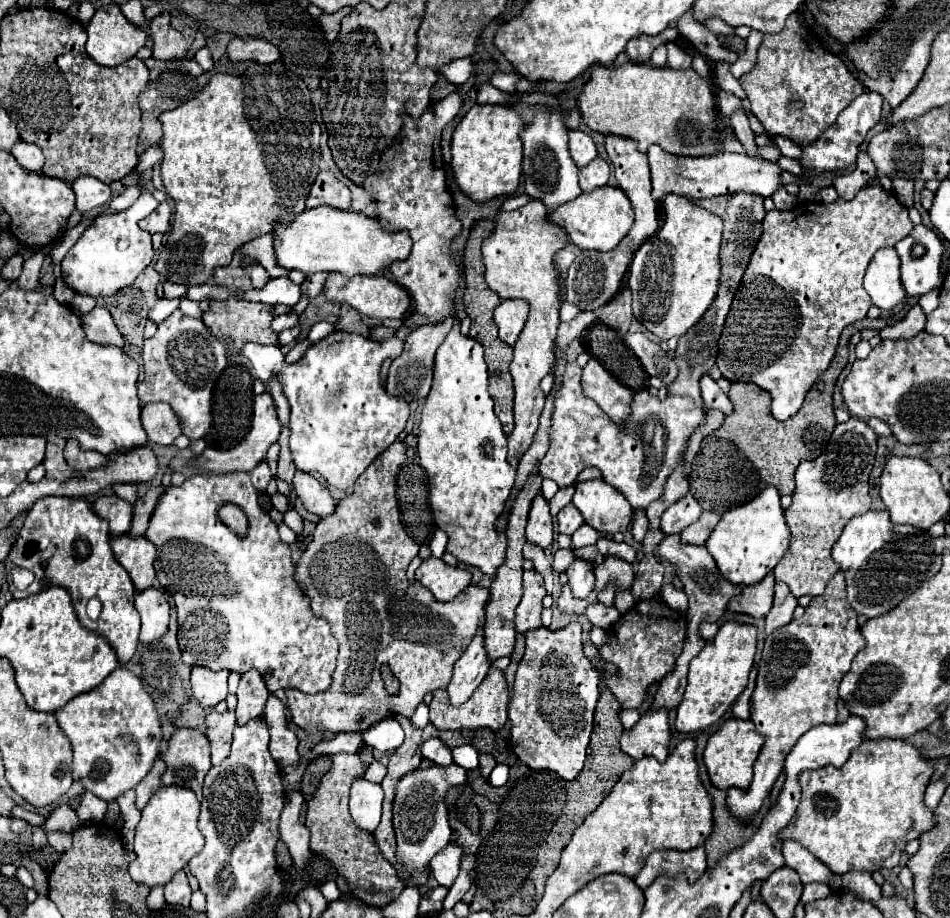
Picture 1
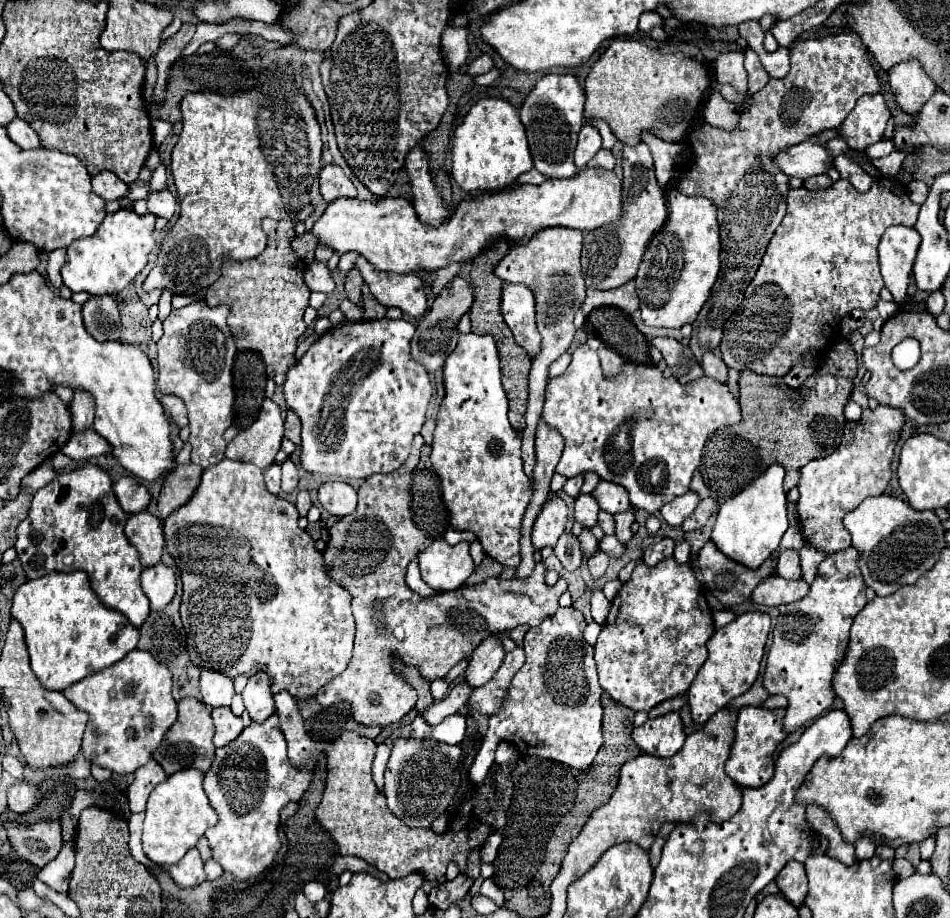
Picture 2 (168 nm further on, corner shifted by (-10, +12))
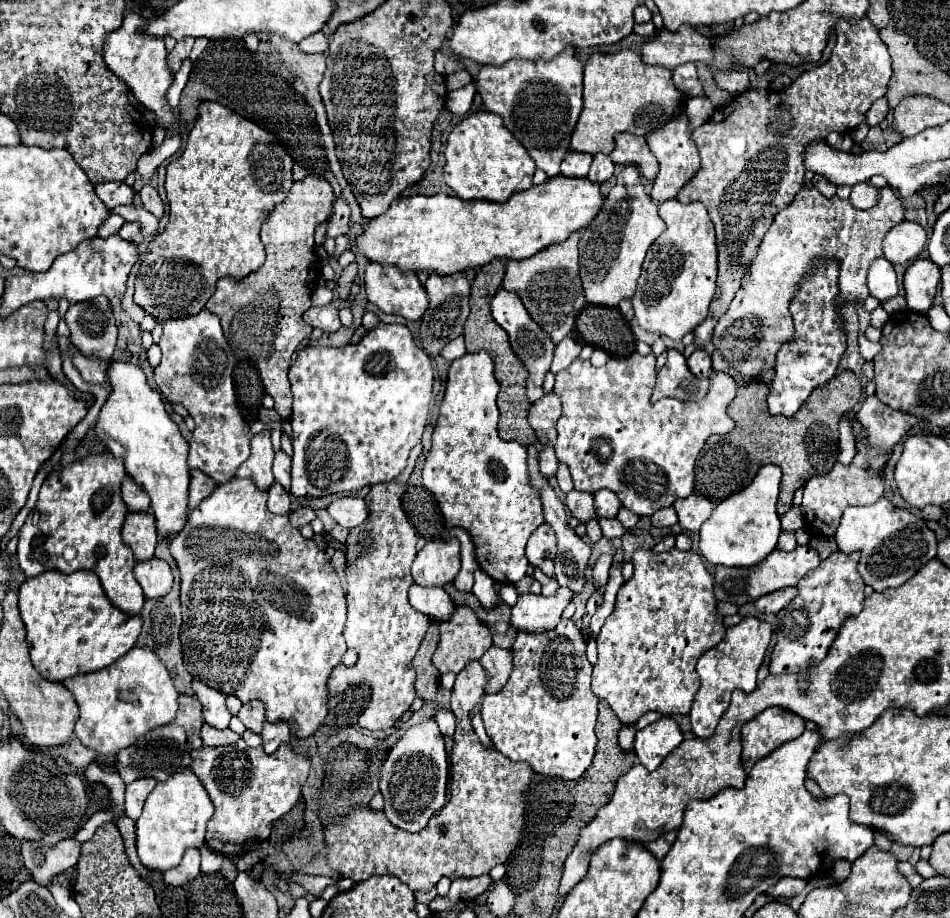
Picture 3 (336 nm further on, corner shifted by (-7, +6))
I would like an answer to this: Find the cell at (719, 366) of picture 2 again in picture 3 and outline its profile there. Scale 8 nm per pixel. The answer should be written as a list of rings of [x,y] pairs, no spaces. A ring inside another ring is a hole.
[[[695,350],[695,352],[687,358],[687,366],[689,366],[689,370],[691,370],[697,378],[701,378],[701,380],[709,378],[709,374],[713,372],[711,356],[709,356],[705,350]]]

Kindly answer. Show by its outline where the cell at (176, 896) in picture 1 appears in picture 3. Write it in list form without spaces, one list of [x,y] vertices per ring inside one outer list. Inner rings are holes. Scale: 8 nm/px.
[[[189,848],[185,852],[181,864],[163,874],[165,882],[171,886],[185,886],[187,882],[191,882],[197,876],[199,876],[199,850],[197,848]]]

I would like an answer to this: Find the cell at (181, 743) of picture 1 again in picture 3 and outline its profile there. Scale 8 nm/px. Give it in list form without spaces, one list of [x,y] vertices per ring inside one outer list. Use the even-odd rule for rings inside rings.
[[[179,696],[179,710],[173,722],[157,730],[151,730],[151,734],[145,734],[145,738],[141,738],[137,746],[129,746],[129,750],[123,750],[123,754],[117,754],[117,764],[125,764],[125,784],[131,784],[139,776],[141,778],[151,776],[163,782],[173,774],[181,772],[183,768],[189,768],[193,762],[191,752],[203,748],[203,742],[199,736],[201,726],[203,726],[203,714],[201,714],[199,700],[193,696]]]

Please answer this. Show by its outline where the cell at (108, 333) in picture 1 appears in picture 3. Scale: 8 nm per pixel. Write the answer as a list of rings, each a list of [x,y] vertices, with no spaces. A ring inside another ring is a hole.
[[[101,296],[101,298],[89,300],[89,302],[71,304],[67,314],[65,314],[65,322],[71,330],[73,344],[81,352],[81,356],[77,356],[73,360],[75,368],[79,370],[79,374],[85,382],[103,386],[105,380],[107,380],[105,378],[105,362],[111,360],[115,344],[117,344],[117,324],[115,324],[115,316],[113,316],[113,310],[109,306],[109,300],[105,296]]]

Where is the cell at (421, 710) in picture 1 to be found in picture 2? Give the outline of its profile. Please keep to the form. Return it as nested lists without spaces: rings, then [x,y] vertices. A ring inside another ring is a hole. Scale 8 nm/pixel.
[[[442,678],[442,680],[434,680],[430,688],[432,688],[432,696],[434,696],[434,700],[442,700],[442,698],[446,696],[446,692],[450,690],[450,682],[446,682],[444,678]]]

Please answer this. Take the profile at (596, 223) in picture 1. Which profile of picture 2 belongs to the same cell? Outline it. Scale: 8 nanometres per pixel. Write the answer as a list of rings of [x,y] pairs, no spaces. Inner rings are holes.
[[[582,168],[576,176],[564,178],[564,180],[552,180],[548,178],[544,184],[518,184],[514,188],[496,192],[496,194],[478,194],[474,198],[462,200],[450,214],[448,220],[440,226],[428,226],[418,220],[418,214],[410,200],[406,198],[382,198],[376,202],[362,202],[358,198],[338,198],[328,204],[326,212],[316,220],[312,232],[318,236],[322,244],[328,244],[334,248],[334,252],[358,252],[368,262],[372,262],[378,270],[394,272],[394,274],[408,274],[414,270],[438,270],[452,262],[468,262],[476,258],[492,240],[504,240],[510,242],[522,242],[526,238],[526,244],[530,238],[550,226],[566,226],[566,228],[578,228],[578,230],[594,230],[600,226],[606,226],[610,222],[620,220],[620,192],[622,184],[616,178],[612,170],[592,170]]]

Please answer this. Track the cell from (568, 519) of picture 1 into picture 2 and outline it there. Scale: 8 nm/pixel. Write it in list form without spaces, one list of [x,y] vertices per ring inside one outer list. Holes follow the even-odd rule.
[[[578,496],[576,498],[576,522],[580,522],[584,528],[592,528],[598,524],[598,502],[592,496]]]

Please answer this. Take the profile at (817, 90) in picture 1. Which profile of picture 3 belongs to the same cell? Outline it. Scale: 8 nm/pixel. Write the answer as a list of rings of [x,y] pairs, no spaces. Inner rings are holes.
[[[867,16],[857,22],[837,18],[837,44],[825,64],[803,72],[785,90],[747,90],[693,130],[701,166],[677,192],[677,198],[705,204],[717,230],[719,250],[717,292],[705,322],[693,330],[697,348],[711,342],[713,328],[741,288],[741,278],[747,274],[775,214],[789,206],[803,188],[801,158],[805,146],[811,140],[825,140],[829,132],[851,132],[865,122],[865,112],[885,94],[889,78],[891,58],[871,20]]]

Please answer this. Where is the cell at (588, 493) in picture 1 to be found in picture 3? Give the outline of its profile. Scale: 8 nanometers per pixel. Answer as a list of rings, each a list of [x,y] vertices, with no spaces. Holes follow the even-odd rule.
[[[599,490],[595,492],[595,514],[597,518],[615,518],[621,508],[621,502],[617,494],[609,490]]]

